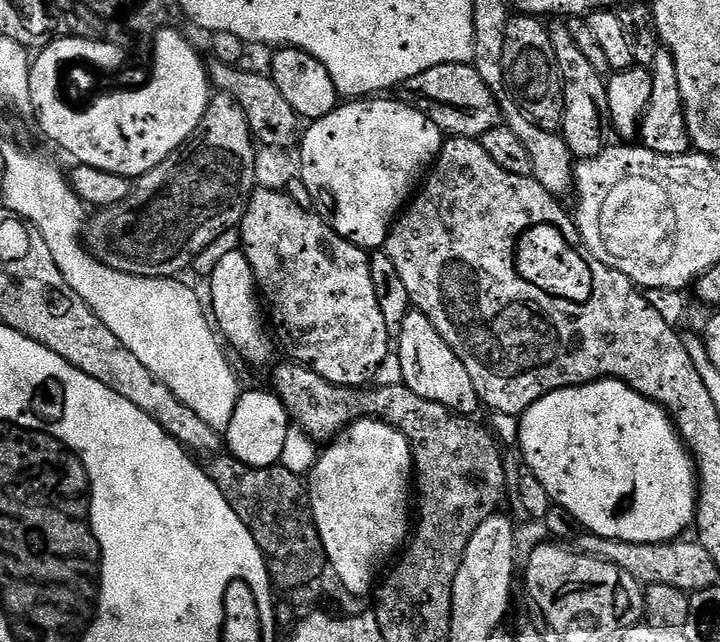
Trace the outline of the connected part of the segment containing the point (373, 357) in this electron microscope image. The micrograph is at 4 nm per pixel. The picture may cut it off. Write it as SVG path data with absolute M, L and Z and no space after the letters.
M265 188L259 189L252 193L252 197L250 198L250 202L248 203L248 209L246 210L246 214L240 219L240 223L238 225L238 233L240 232L240 244L239 247L246 254L246 258L250 262L250 266L254 270L254 278L256 279L256 287L258 289L259 295L262 297L263 303L266 305L266 316L270 321L271 327L274 329L276 327L275 335L278 337L280 335L280 340L284 343L284 348L289 352L291 359L295 361L295 363L304 365L305 368L308 368L314 374L318 374L323 380L326 382L330 382L331 384L337 384L339 388L354 388L357 390L363 389L365 385L369 382L375 381L376 372L382 366L382 362L388 357L390 354L390 348L388 348L388 343L390 343L390 337L388 335L388 327L386 326L386 318L382 318L382 306L378 306L378 294L374 290L374 278L370 274L370 264L369 264L369 253L365 251L365 249L359 248L357 244L351 244L348 240L344 240L342 237L337 234L332 227L327 224L324 219L320 215L318 215L315 211L308 211L303 209L302 206L298 206L298 204L291 200L291 198L285 194L284 192L271 192L270 190L266 190Z

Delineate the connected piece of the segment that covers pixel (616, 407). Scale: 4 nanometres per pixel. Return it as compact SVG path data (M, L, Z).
M595 380L592 384L581 384L578 388L563 388L557 392L546 394L538 402L531 404L519 417L520 422L520 443L518 452L524 455L524 460L528 463L527 471L542 486L546 486L546 494L550 494L553 505L558 508L570 510L574 514L576 521L580 523L581 529L585 533L611 540L621 540L622 542L638 542L639 544L666 544L670 540L683 537L684 532L693 527L696 519L696 494L698 491L698 481L696 469L692 462L692 457L688 455L688 450L680 439L672 417L659 408L652 400L647 400L642 394L638 394L630 386L626 386L621 380Z

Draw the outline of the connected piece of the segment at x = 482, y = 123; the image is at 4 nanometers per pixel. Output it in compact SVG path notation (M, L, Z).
M471 64L430 66L430 70L422 70L422 74L414 74L414 78L400 84L398 99L426 114L426 118L449 137L479 138L486 134L486 130L494 130L502 120L500 100L486 82L478 78L478 70Z

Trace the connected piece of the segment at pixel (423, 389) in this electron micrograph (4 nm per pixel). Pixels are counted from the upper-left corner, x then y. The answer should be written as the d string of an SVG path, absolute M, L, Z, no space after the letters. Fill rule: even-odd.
M415 310L408 311L398 343L400 343L398 355L402 362L403 384L414 390L418 398L438 402L457 416L472 418L477 415L476 411L481 411L482 405L474 390L474 382L470 382L470 374L466 374L466 366L462 366L462 358L458 358L454 350L450 350L446 338L442 338L442 334L434 330L434 322L430 322L426 314Z

